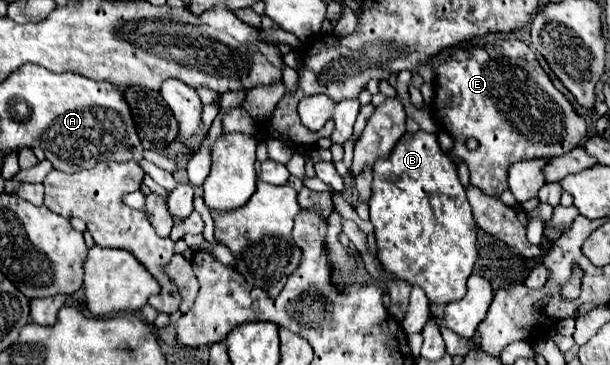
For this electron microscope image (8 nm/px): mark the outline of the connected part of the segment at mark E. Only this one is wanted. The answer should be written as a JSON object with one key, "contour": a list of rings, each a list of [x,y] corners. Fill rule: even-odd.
{"contour":[[[506,39],[496,41],[494,49],[502,51],[502,55],[490,55],[488,47],[482,47],[456,51],[442,63],[432,111],[440,129],[448,131],[456,141],[452,155],[468,163],[470,183],[486,195],[500,197],[508,189],[508,167],[512,163],[572,151],[584,139],[586,123],[552,85],[526,43]],[[470,137],[478,141],[474,151],[466,147]]]}

